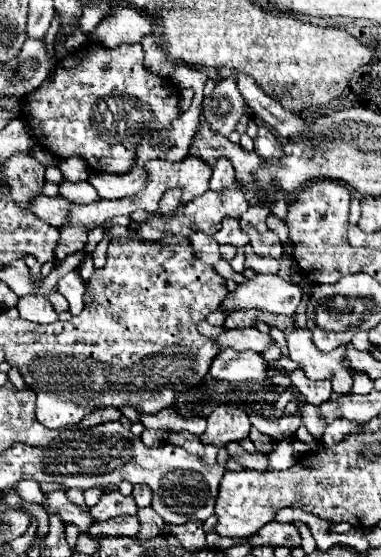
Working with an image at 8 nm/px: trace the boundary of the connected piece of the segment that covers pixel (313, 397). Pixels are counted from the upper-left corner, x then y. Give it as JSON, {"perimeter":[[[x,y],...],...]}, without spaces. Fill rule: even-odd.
{"perimeter":[[[296,369],[296,371],[290,373],[290,379],[292,379],[292,385],[306,397],[306,403],[310,403],[310,405],[322,405],[322,403],[326,403],[330,399],[330,393],[332,393],[330,379],[312,381],[300,369]]]}

